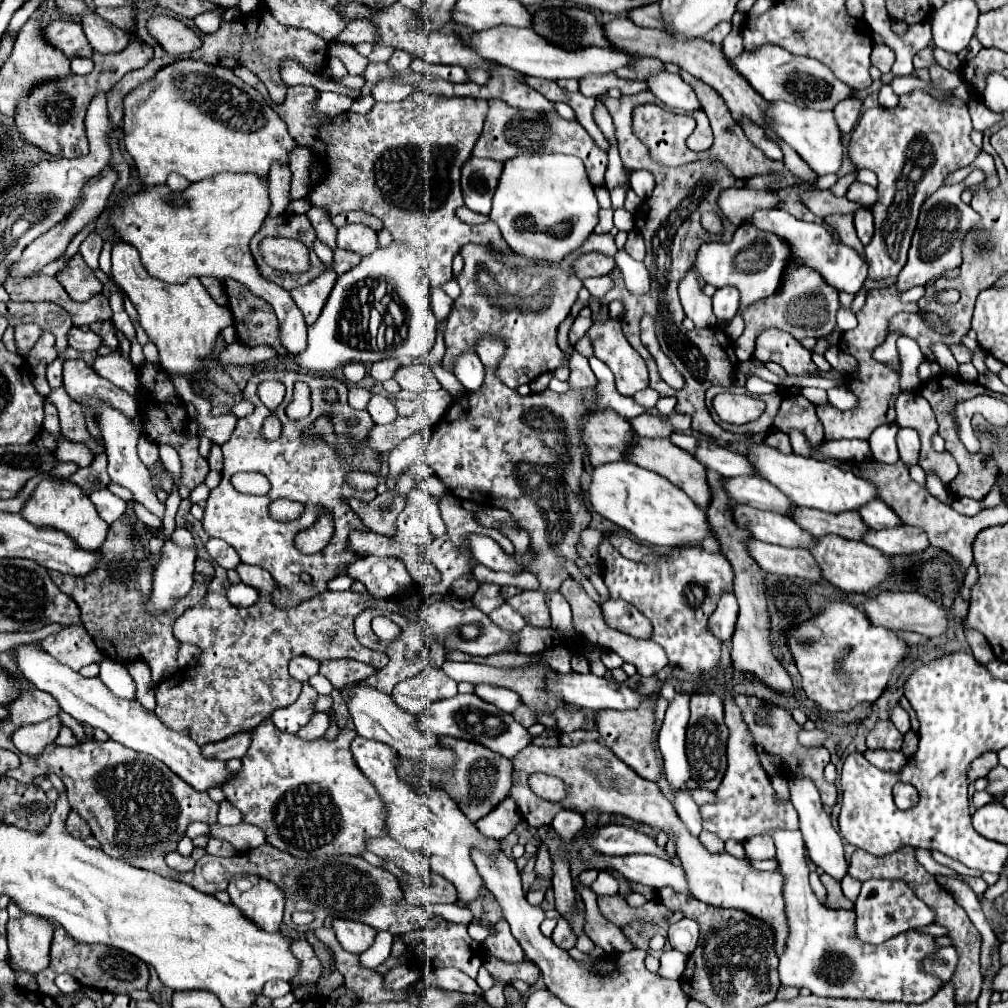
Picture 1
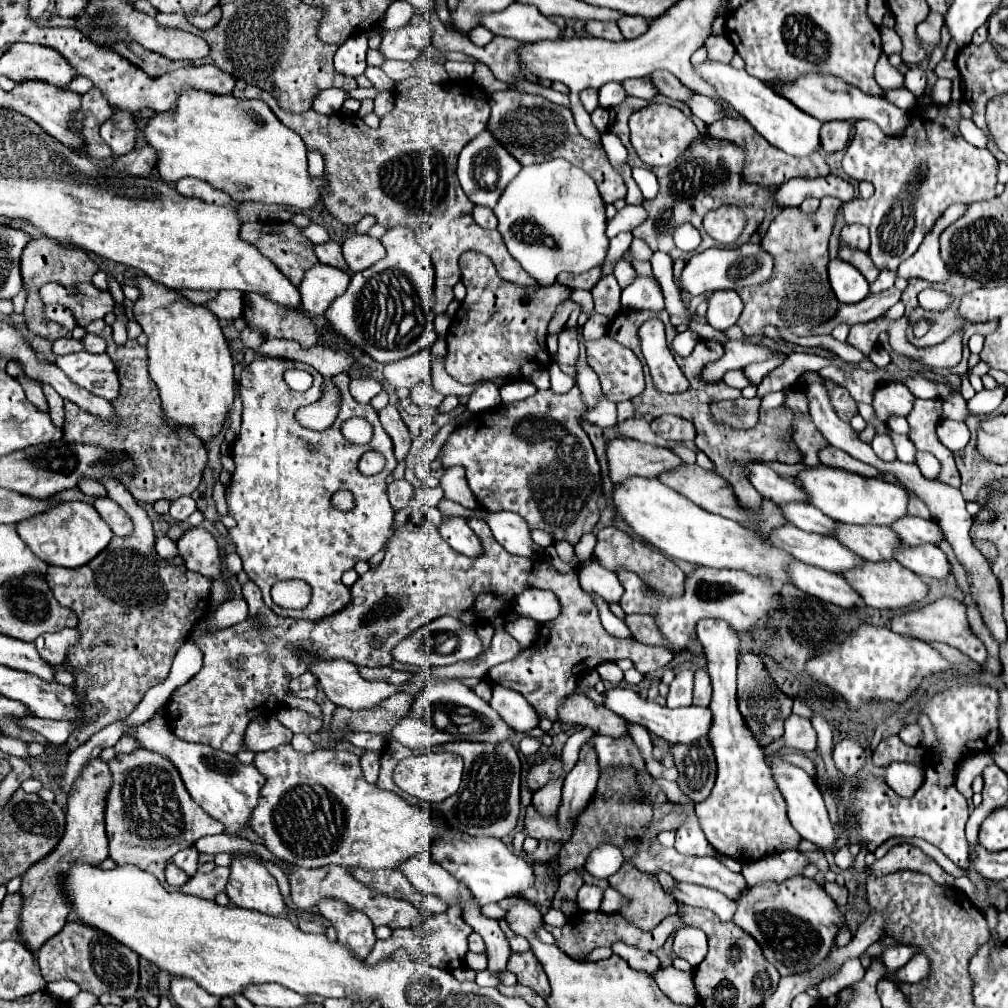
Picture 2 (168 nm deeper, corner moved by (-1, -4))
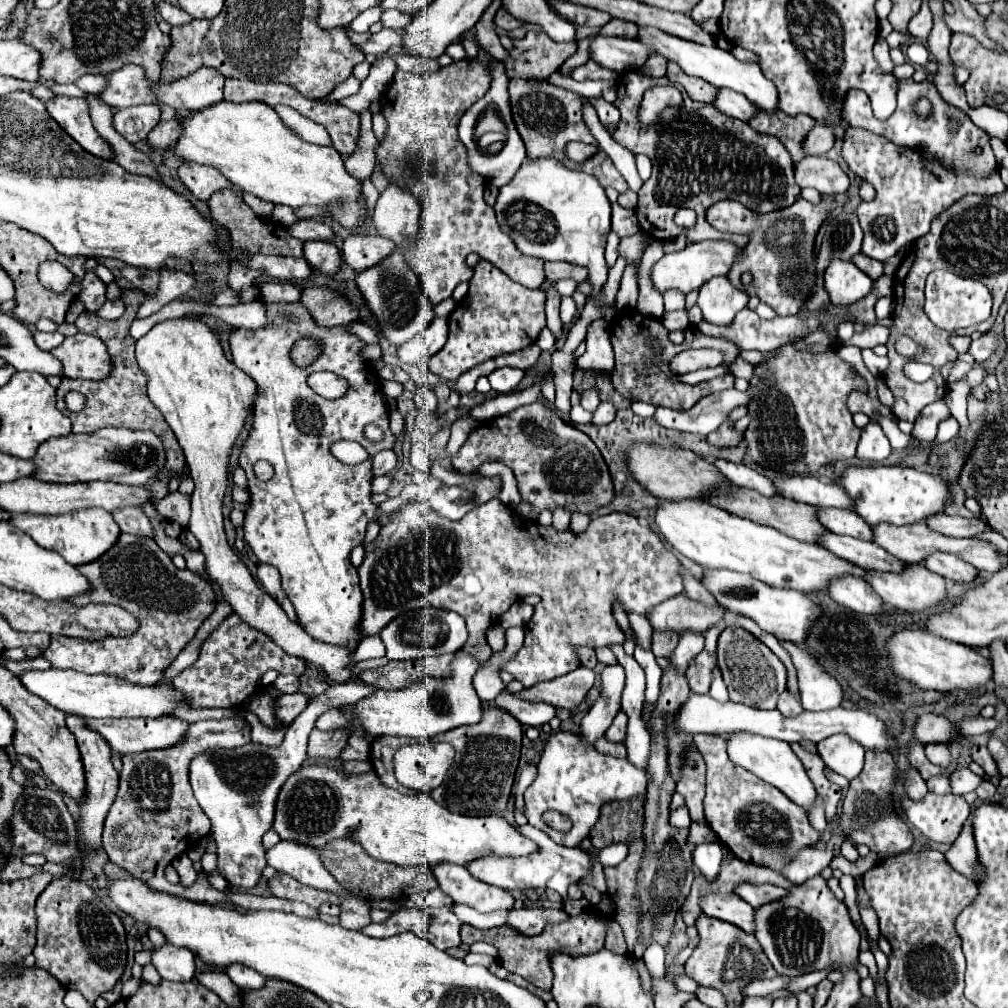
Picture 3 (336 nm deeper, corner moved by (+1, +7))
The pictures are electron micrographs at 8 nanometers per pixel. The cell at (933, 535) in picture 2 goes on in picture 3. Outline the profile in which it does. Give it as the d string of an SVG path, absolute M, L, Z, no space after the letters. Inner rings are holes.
M944 512L932 514L930 518L924 520L924 524L930 530L934 530L942 536L950 536L950 538L972 538L978 532L984 532L984 530L990 528L982 520L966 520L966 518L960 518L960 516L946 516Z

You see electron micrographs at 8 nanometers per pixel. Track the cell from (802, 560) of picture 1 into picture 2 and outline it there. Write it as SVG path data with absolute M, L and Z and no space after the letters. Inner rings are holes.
M794 561L788 567L788 573L792 583L812 597L818 597L822 601L828 601L844 609L854 609L862 603L860 595L846 583L842 575L832 575L830 571L800 561Z

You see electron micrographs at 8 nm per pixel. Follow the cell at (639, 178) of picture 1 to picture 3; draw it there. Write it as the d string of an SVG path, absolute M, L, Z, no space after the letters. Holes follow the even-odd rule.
M644 154L636 156L636 168L638 168L638 174L640 174L642 180L650 178L650 174L652 174L652 162Z

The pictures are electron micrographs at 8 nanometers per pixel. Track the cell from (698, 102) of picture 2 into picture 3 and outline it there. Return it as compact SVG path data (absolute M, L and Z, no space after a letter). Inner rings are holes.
M720 88L716 98L712 100L712 106L726 114L726 116L732 116L732 118L738 118L738 120L744 120L746 122L746 116L754 116L754 104L750 104L746 100L746 96L734 92L734 90L728 90L728 88Z

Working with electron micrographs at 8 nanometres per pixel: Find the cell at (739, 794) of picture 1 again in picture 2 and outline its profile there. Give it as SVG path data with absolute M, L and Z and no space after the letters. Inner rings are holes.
M702 619L696 625L698 639L708 659L708 673L712 679L712 703L714 725L708 733L716 757L716 785L710 799L696 805L702 831L708 843L726 857L746 865L766 855L796 849L802 841L798 831L786 817L786 803L764 763L764 753L752 735L744 729L744 719L736 703L736 667L738 667L738 633L734 633L722 619Z

